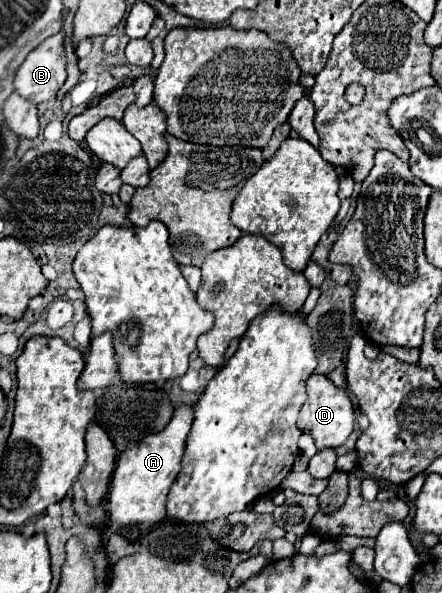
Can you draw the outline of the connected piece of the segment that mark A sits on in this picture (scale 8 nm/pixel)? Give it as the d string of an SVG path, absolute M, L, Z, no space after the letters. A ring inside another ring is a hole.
M195 404L189 406L179 406L175 408L175 414L167 428L157 434L149 434L143 440L139 440L133 448L127 448L119 458L117 458L117 468L111 480L111 492L109 492L109 518L111 522L117 524L141 524L141 522L161 522L165 518L165 500L169 494L169 488L173 480L177 478L181 470L181 460L185 452L185 438L189 436L189 428L193 426L193 408Z

